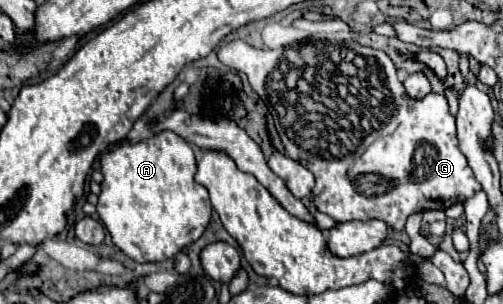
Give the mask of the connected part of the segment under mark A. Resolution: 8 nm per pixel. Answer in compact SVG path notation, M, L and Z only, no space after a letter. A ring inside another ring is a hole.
M162 131L158 135L152 135L146 141L140 143L122 143L100 157L102 165L102 191L98 197L98 215L104 223L104 227L110 231L112 241L134 261L138 263L150 263L150 261L166 261L174 257L182 247L196 241L206 225L210 223L210 195L204 185L198 185L194 181L196 173L196 159L192 153L192 147L174 131Z

